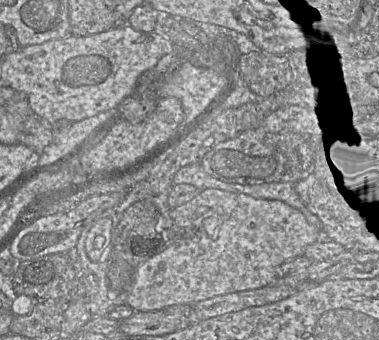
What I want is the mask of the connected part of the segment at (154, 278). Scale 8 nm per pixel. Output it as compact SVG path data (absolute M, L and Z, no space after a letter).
M214 188L200 191L198 195L189 202L170 209L169 214L173 220L173 241L170 241L159 253L154 254L149 259L142 262L135 273L134 283L126 304L137 312L161 310L176 304L196 304L215 296L252 290L270 285L280 276L279 269L283 264L303 255L307 246L317 242L323 237L322 229L311 225L299 210L289 206L283 201L258 199L246 194L227 192Z

